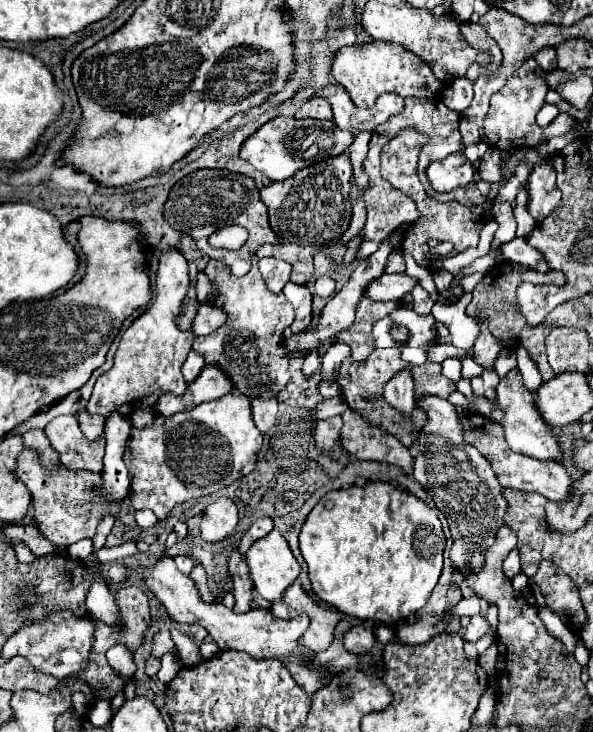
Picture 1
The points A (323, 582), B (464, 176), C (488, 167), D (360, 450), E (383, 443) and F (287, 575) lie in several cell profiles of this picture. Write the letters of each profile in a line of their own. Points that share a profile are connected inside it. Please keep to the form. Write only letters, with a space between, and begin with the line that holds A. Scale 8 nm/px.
A
B
C
D E
F

